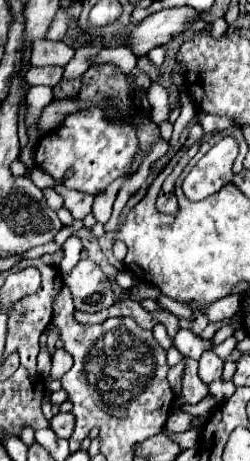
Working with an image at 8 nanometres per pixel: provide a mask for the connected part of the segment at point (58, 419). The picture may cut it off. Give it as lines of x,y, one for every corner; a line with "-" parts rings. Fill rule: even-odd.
56,414
50,420
50,428
60,436
60,438
70,438
74,430
74,416
72,414

